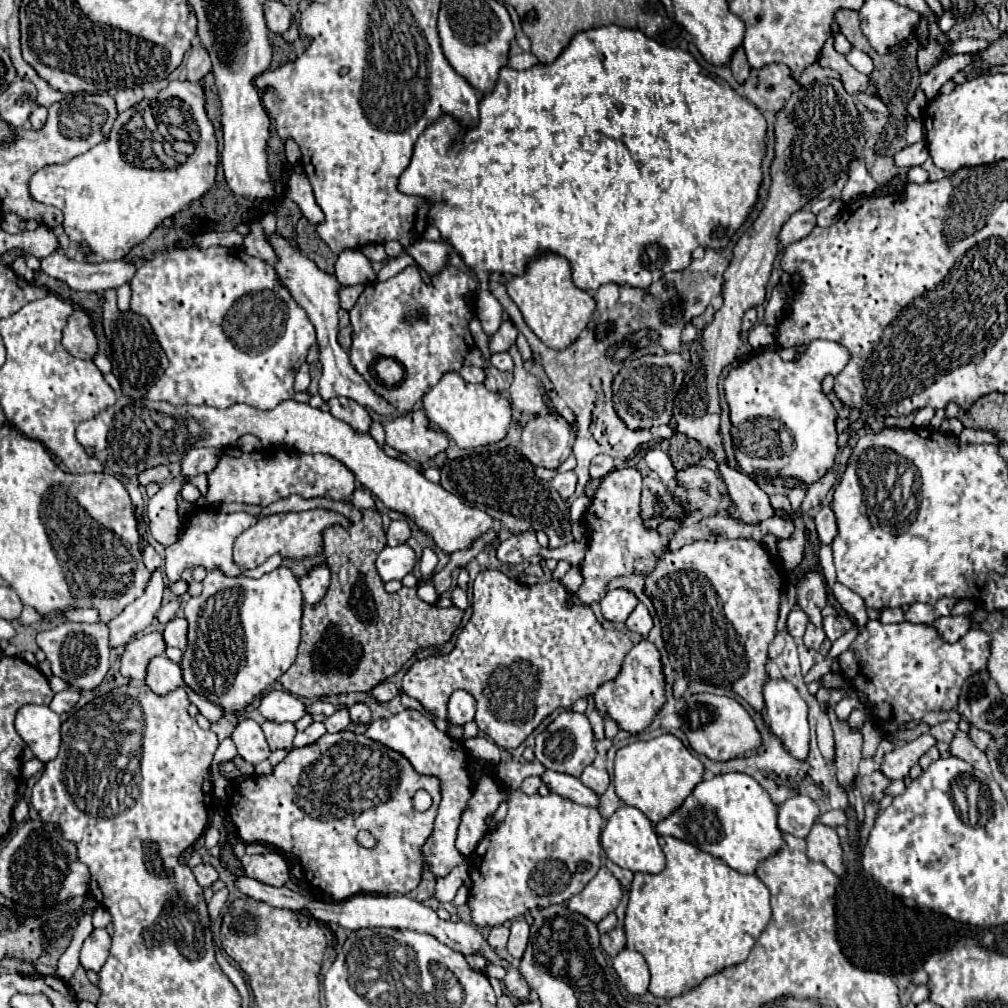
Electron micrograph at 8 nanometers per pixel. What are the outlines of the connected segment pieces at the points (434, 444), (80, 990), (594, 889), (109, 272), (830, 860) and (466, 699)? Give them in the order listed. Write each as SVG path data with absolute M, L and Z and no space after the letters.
M413 410L401 418L389 420L385 424L385 434L391 448L419 464L431 460L449 446L447 436L431 428L423 410Z
M79 966L79 968L75 970L75 982L69 982L67 986L73 990L73 994L77 996L77 1000L89 1000L89 1002L93 1002L93 1004L97 1002L97 998L99 998L99 994L101 994L101 992L97 990L97 986L89 982L89 978L87 978L83 966Z
M601 866L597 876L567 902L567 908L587 916L591 922L601 922L607 914L615 912L621 896L619 880Z
M61 248L41 260L41 270L45 274L65 282L71 290L79 292L101 292L107 288L119 288L133 278L135 268L135 264L125 260L103 264L73 262Z
M815 822L811 834L807 836L807 856L813 862L825 864L837 876L841 876L845 872L843 848L841 848L839 836L833 828L829 828L821 822Z
M455 690L449 698L449 722L467 724L475 716L475 698L467 690Z

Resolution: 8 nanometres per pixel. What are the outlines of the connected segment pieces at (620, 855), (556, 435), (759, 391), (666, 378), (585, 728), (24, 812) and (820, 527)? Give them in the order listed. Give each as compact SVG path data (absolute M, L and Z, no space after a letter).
M633 806L619 808L603 828L601 834L601 846L611 862L615 862L621 868L629 868L631 872L647 872L647 874L659 874L665 868L665 856L661 852L661 846L657 844L657 834L653 832L651 820Z
M547 414L533 418L525 428L519 452L533 464L555 470L571 454L575 434L565 418Z
M813 340L799 362L783 362L777 352L767 350L731 368L725 380L725 398L731 408L735 458L743 472L749 476L765 472L769 478L797 478L811 484L835 466L837 412L821 392L821 380L827 374L839 374L849 358L845 346Z
M679 354L641 356L629 366L623 366L613 380L613 406L617 416L631 430L647 430L653 426L669 424L673 400L683 384L687 362Z
M561 712L545 732L535 738L535 758L547 768L555 772L565 772L571 776L579 776L581 770L595 760L595 738L593 728L585 716L573 712Z
M24 799L18 800L12 811L12 816L15 822L21 823L28 818L29 806Z
M823 506L815 514L815 524L817 524L817 534L819 534L821 544L831 544L833 538L837 536L837 522L835 522L835 514L829 506Z

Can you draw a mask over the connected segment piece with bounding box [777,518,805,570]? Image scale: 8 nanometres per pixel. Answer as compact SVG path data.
M799 518L795 534L791 538L787 538L787 540L779 540L777 542L777 554L783 560L785 568L793 570L801 562L801 558L803 558L803 546L805 546L805 524Z

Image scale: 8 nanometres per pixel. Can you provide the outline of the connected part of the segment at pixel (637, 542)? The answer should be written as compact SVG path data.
M617 468L609 472L593 494L591 506L585 510L581 524L587 530L589 542L585 550L585 560L581 564L583 584L577 590L581 604L591 606L601 602L607 594L607 584L617 576L647 574L649 566L655 564L657 556L663 552L663 542L657 530L647 528L641 520L641 474L635 468Z

